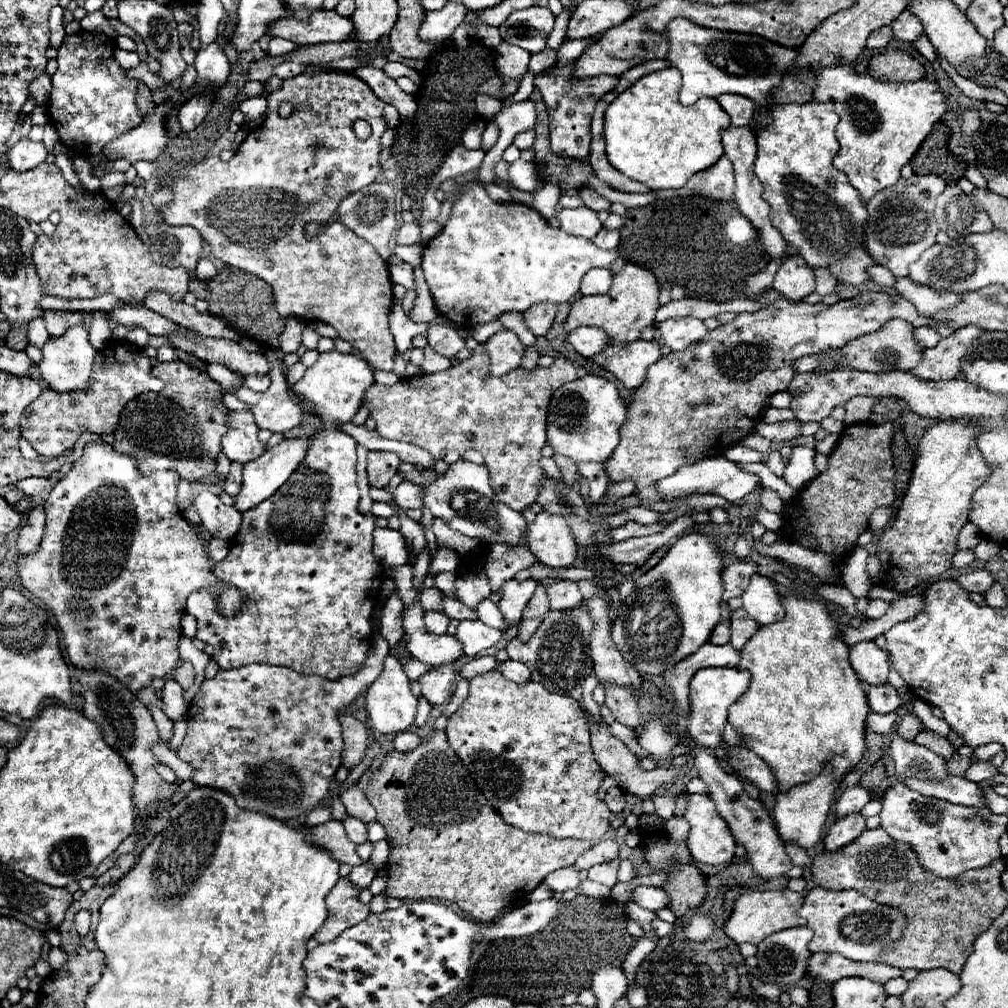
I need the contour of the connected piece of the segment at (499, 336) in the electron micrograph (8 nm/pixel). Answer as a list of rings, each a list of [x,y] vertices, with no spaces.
[[[501,329],[495,335],[491,335],[483,345],[491,359],[491,363],[489,363],[491,375],[499,377],[499,375],[503,375],[511,369],[517,369],[521,365],[525,345],[519,341],[519,337],[513,331]]]

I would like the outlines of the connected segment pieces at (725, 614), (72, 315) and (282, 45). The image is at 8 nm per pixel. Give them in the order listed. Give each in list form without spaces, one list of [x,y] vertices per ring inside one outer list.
[[[723,603],[721,605],[721,621],[715,625],[715,629],[709,637],[709,643],[713,643],[713,645],[727,645],[729,643],[729,615],[731,615],[731,611],[729,611],[727,603]]]
[[[43,311],[43,319],[47,323],[47,331],[51,337],[63,335],[69,327],[83,323],[83,313],[81,311]]]
[[[273,37],[273,39],[269,41],[267,55],[271,55],[271,57],[285,57],[285,55],[289,55],[289,53],[295,51],[295,49],[297,49],[295,43],[291,43],[291,41],[287,41],[287,39]]]

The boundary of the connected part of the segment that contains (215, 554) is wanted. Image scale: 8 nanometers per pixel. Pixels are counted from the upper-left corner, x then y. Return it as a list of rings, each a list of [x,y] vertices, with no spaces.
[[[211,539],[209,541],[209,557],[213,561],[221,561],[229,553],[229,543],[221,539]]]

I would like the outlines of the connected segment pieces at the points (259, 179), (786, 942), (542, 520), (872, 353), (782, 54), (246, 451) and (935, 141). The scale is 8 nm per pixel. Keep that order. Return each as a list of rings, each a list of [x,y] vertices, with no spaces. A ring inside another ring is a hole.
[[[303,73],[303,75],[291,77],[291,79],[287,79],[287,81],[283,83],[283,87],[281,87],[279,91],[275,91],[275,93],[269,95],[267,103],[269,103],[269,115],[267,115],[265,123],[259,125],[255,131],[251,131],[251,133],[247,135],[247,139],[241,143],[241,147],[239,147],[237,153],[231,157],[231,161],[221,163],[219,157],[205,157],[205,159],[201,159],[201,161],[175,161],[175,159],[171,159],[173,169],[169,169],[169,179],[171,179],[171,185],[169,185],[169,187],[171,187],[171,191],[173,191],[173,201],[167,203],[167,205],[161,207],[161,209],[155,209],[155,215],[159,215],[161,221],[167,223],[167,225],[191,225],[191,227],[195,227],[195,229],[203,235],[203,239],[211,245],[211,253],[213,253],[217,259],[221,259],[225,265],[231,265],[231,267],[237,267],[237,269],[247,271],[247,273],[251,273],[251,275],[257,275],[259,279],[263,279],[265,283],[269,283],[269,285],[273,287],[275,307],[277,307],[277,311],[279,311],[281,317],[293,315],[293,317],[299,317],[301,321],[323,321],[323,323],[331,325],[331,327],[335,327],[337,333],[339,333],[339,337],[341,337],[343,341],[349,341],[349,343],[363,355],[363,359],[367,359],[367,363],[369,363],[373,369],[391,371],[391,369],[393,369],[393,355],[395,355],[397,349],[395,349],[395,341],[393,341],[393,335],[391,335],[389,323],[387,323],[387,313],[389,313],[389,307],[393,305],[393,283],[391,283],[391,279],[389,279],[387,261],[381,259],[381,255],[379,255],[365,239],[359,239],[351,229],[347,229],[345,225],[341,225],[339,219],[329,223],[329,219],[333,219],[333,215],[337,213],[339,203],[341,203],[347,195],[351,195],[351,193],[355,193],[355,191],[367,187],[369,183],[373,183],[373,181],[377,179],[379,171],[381,171],[381,169],[379,169],[377,157],[379,157],[379,151],[381,151],[381,149],[379,149],[379,139],[381,139],[381,135],[385,133],[385,129],[387,129],[387,125],[385,125],[385,121],[383,121],[383,107],[385,107],[385,103],[371,91],[371,87],[369,87],[367,83],[363,83],[363,81],[357,79],[357,77],[343,75],[343,73],[319,73],[319,75],[315,75],[315,77]],[[283,101],[293,105],[293,113],[291,113],[289,117],[281,117],[281,115],[277,113],[277,111],[279,111],[279,105],[281,105]],[[355,119],[365,119],[365,121],[371,125],[373,133],[371,133],[371,137],[369,137],[367,141],[359,141],[359,139],[355,137],[355,133],[353,133],[353,129],[351,129],[351,123],[353,123]],[[309,221],[325,223],[323,233],[317,235],[315,239],[307,239],[307,237],[303,235],[303,227],[305,227],[305,223],[309,223]]]
[[[809,927],[783,929],[769,935],[759,943],[759,971],[775,985],[797,983],[807,971],[807,959],[811,955],[807,943],[811,937],[813,931]]]
[[[541,511],[529,525],[527,539],[529,551],[549,567],[571,567],[577,559],[575,539],[571,539],[571,531],[567,531],[567,521],[559,519],[559,515]]]
[[[891,319],[885,323],[885,327],[863,335],[859,339],[853,339],[847,343],[843,349],[827,349],[821,353],[821,367],[815,371],[835,371],[835,369],[857,369],[857,371],[871,371],[871,373],[881,373],[881,371],[891,371],[891,369],[903,369],[909,371],[917,367],[921,359],[921,351],[915,347],[913,341],[913,325],[903,321],[903,319]]]
[[[675,19],[667,27],[669,55],[667,59],[683,73],[681,103],[691,105],[701,97],[713,97],[725,93],[739,93],[751,97],[757,105],[765,105],[773,97],[773,89],[781,85],[781,77],[795,67],[799,49],[781,47],[769,39],[747,35],[747,33],[727,33],[717,29],[705,29],[689,19]]]
[[[229,411],[227,425],[229,431],[223,435],[223,453],[231,461],[247,463],[265,451],[265,445],[257,441],[259,427],[255,425],[251,411]]]
[[[937,121],[933,131],[927,135],[915,157],[911,159],[915,173],[935,173],[943,177],[949,185],[965,175],[967,163],[961,157],[955,157],[949,149],[949,125]]]

